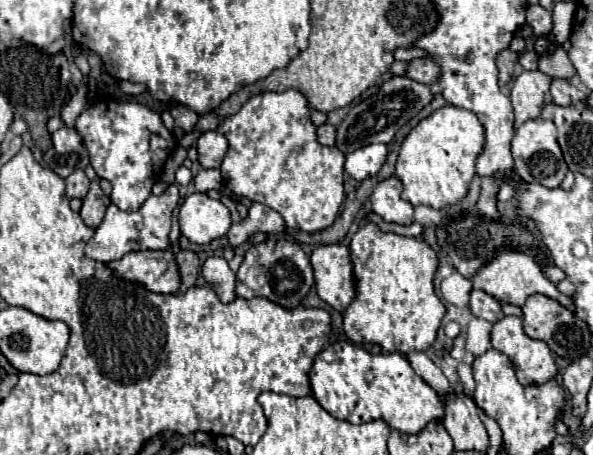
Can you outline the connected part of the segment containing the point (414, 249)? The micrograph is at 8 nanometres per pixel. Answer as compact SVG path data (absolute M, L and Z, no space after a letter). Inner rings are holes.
M367 222L361 226L353 238L351 238L351 264L353 264L353 276L355 276L355 298L343 312L343 330L355 344L379 344L385 346L387 352L399 352L403 348L403 354L411 350L425 350L433 344L437 330L441 326L441 320L445 316L445 306L437 298L433 290L433 274L437 270L437 256L435 250L429 248L419 238L399 236L393 232L383 232L377 224Z

